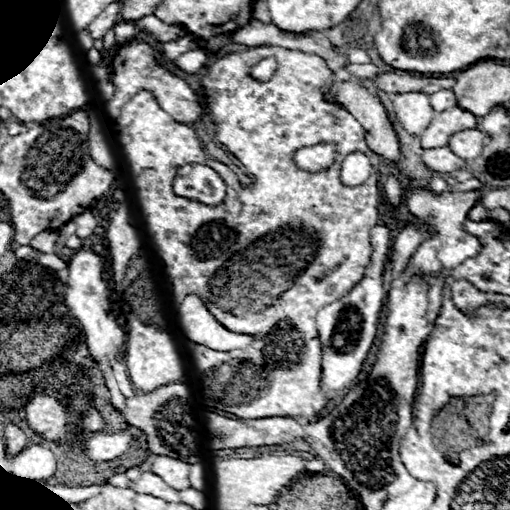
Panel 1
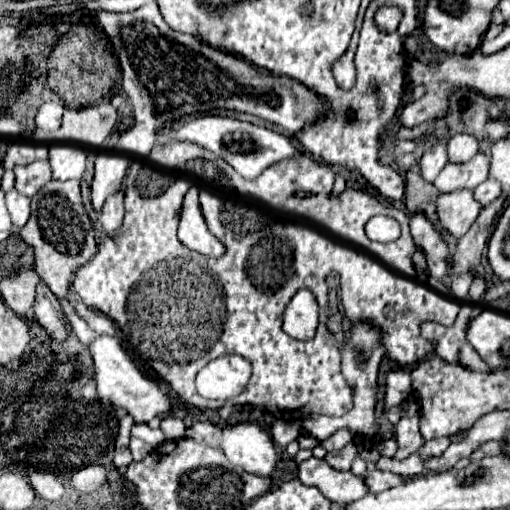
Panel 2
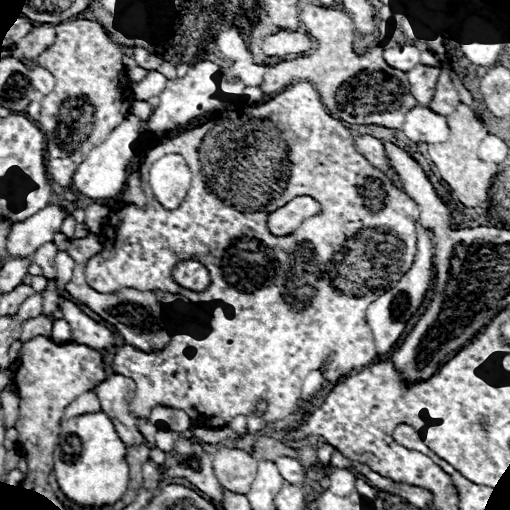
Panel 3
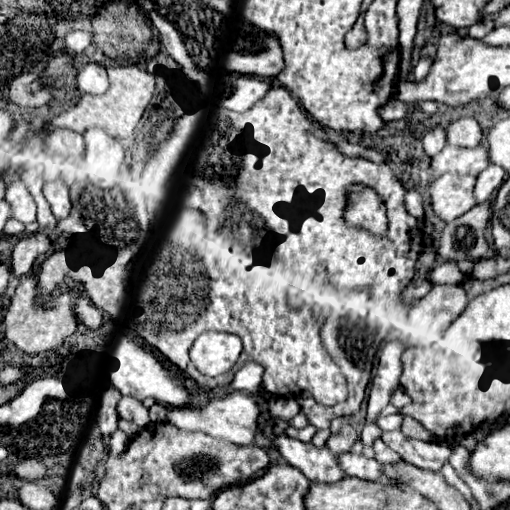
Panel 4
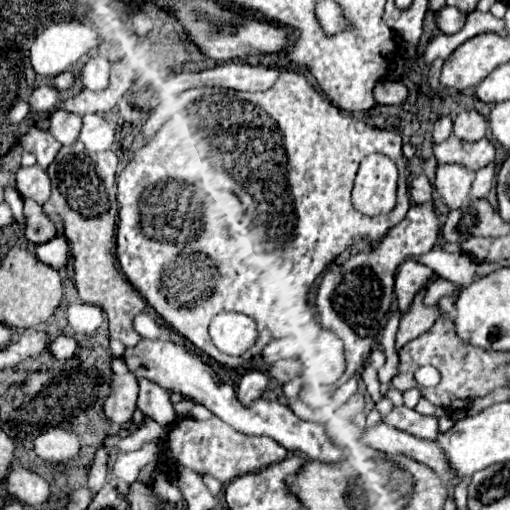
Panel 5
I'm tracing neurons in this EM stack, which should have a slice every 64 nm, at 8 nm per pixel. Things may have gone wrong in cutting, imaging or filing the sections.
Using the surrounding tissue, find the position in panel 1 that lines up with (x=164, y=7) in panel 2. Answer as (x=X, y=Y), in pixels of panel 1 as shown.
(x=414, y=471)

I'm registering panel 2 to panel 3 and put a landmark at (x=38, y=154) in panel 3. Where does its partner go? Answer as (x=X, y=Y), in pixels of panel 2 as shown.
(x=252, y=509)

